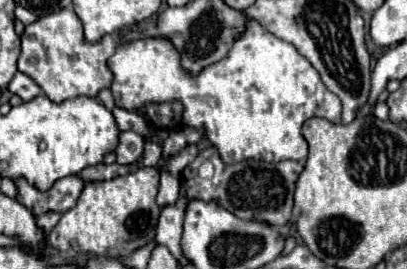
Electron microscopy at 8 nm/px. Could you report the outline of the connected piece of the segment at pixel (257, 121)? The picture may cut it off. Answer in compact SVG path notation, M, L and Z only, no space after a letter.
M250 20L244 34L234 40L228 58L204 68L198 76L192 76L180 68L180 56L174 50L172 42L166 38L148 38L118 46L116 54L108 60L108 66L114 74L110 90L114 94L116 106L138 110L148 102L180 100L184 104L184 124L206 132L206 138L218 148L226 164L236 164L242 160L302 160L308 154L308 144L300 132L304 120L326 118L332 122L340 122L342 106L338 102L338 96L324 86L314 66L302 54L298 54L294 46L264 30L256 20Z

